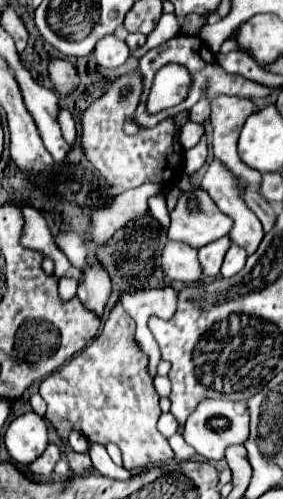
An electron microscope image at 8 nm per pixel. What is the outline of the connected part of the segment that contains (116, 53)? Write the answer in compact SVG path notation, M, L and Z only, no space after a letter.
M107 35L103 39L99 39L99 43L95 45L93 57L99 65L115 69L119 65L123 65L129 57L129 47L123 39L117 39L115 35Z

